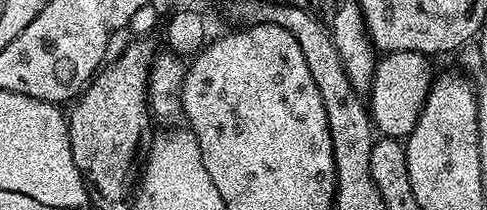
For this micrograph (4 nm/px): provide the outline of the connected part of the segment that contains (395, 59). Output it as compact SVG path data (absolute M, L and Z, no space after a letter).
M395 51L394 53L384 54L378 60L377 70L373 73L371 86L371 98L373 97L371 117L376 124L378 121L385 128L382 130L413 130L425 106L429 88L433 86L435 80L433 65L429 61L432 60L419 51Z

